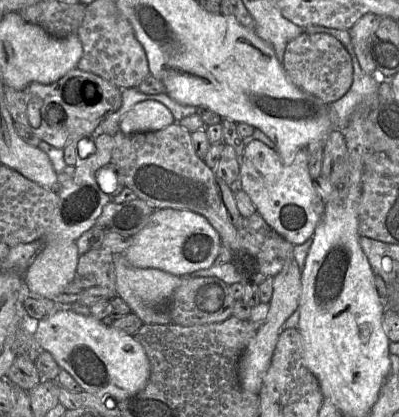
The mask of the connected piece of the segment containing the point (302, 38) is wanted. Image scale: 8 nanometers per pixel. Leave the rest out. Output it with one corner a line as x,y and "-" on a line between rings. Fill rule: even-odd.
302,32
286,45
282,66
288,79
302,91
309,93
325,104
340,99
353,82
351,56
343,44
326,33

